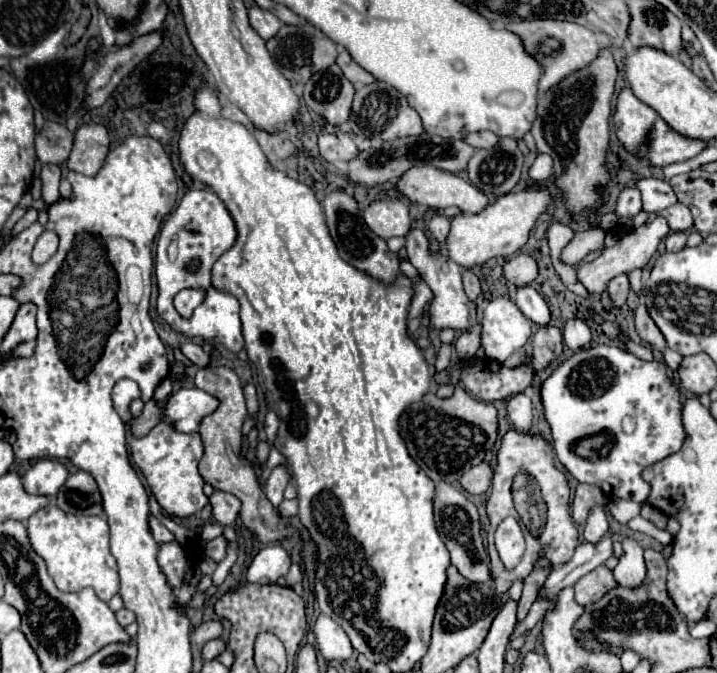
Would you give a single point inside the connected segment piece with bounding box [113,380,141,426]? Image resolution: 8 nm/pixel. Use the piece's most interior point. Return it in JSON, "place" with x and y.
{"place":[126,391]}

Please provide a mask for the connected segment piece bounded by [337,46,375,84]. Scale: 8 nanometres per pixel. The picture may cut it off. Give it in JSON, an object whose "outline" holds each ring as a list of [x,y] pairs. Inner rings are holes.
{"outline":[[[339,46],[339,56],[337,56],[337,64],[339,64],[339,68],[343,70],[343,74],[345,74],[345,78],[349,80],[349,82],[353,82],[353,84],[373,84],[375,82],[375,78],[367,72],[367,70],[363,70],[351,56],[349,56],[349,52],[345,50],[345,48],[341,48]]]}

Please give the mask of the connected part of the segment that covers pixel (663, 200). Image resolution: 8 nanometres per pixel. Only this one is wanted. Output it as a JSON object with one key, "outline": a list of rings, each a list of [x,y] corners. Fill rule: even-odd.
{"outline":[[[643,178],[637,182],[637,188],[643,194],[643,210],[647,210],[647,212],[657,214],[679,202],[667,180]]]}

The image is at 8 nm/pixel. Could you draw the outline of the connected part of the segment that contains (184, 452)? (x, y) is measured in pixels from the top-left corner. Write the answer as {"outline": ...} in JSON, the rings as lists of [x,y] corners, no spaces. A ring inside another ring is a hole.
{"outline":[[[163,422],[143,438],[133,436],[127,430],[127,442],[131,446],[131,458],[135,466],[141,470],[151,492],[157,496],[167,514],[187,518],[201,512],[209,504],[209,498],[203,492],[205,480],[199,474],[199,462],[203,458],[203,440],[199,432],[185,434],[179,432],[171,422]]]}

